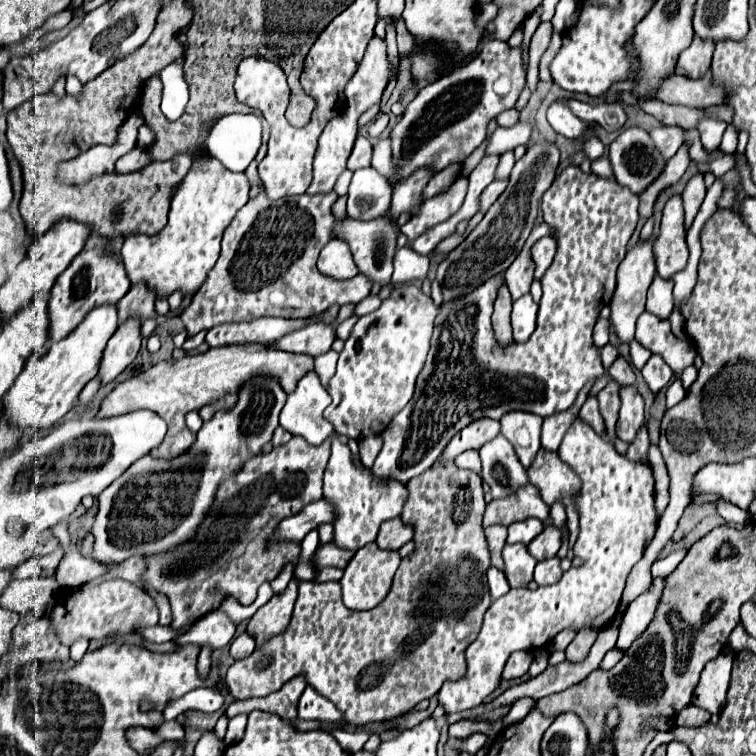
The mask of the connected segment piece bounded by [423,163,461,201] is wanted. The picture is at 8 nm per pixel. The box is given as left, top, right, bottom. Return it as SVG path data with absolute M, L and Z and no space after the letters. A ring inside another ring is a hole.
M451 164L447 168L438 172L429 181L425 190L423 191L423 200L432 198L439 192L441 192L445 187L448 187L453 182L453 179L460 173L461 164Z

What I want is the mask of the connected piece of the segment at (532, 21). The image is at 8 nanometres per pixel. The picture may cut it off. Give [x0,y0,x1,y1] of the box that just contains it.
[521,6,541,71]

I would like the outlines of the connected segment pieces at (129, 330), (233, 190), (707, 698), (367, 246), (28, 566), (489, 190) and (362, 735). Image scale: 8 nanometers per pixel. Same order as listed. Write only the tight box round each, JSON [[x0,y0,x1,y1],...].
[[99,320,141,386],[121,156,249,298],[691,652,733,714],[333,216,397,286],[13,558,43,580],[479,180,507,212],[321,726,369,754]]

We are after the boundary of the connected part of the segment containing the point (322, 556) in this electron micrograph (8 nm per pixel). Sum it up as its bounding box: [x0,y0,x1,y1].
[313,544,353,568]

